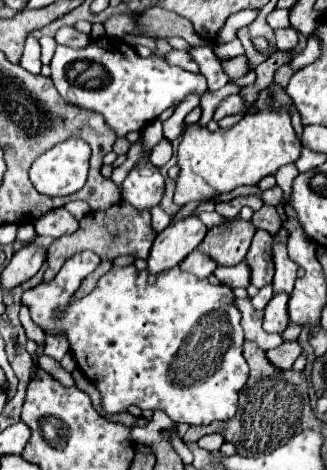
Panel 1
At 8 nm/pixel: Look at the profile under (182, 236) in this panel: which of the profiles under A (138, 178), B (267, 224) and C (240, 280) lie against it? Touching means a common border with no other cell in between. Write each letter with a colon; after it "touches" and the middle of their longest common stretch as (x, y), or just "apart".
A: apart
B: apart
C: apart

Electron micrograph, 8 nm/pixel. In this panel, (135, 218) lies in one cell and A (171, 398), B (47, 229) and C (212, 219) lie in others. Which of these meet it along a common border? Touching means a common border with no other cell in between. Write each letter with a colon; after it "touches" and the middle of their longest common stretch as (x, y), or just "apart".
A: touches (70, 257)
B: touches (69, 234)
C: apart

